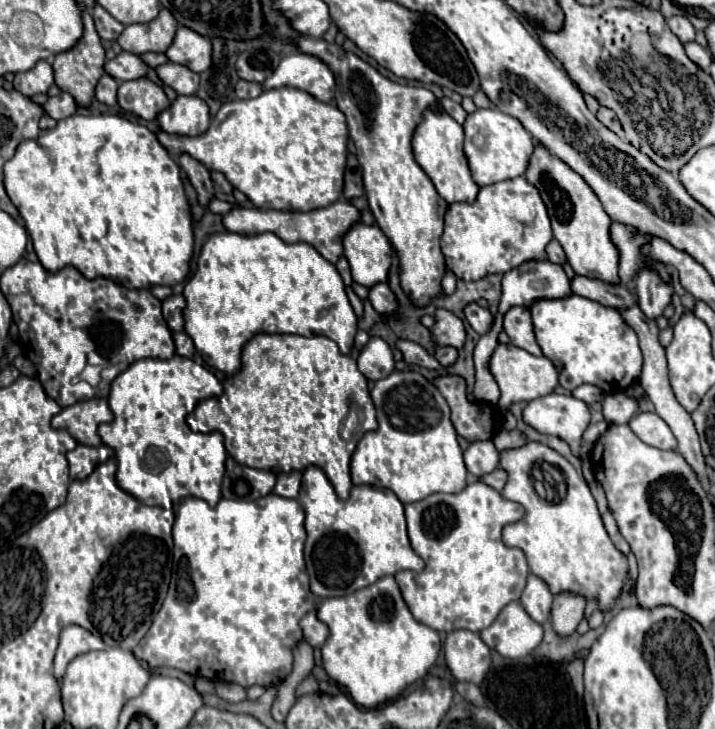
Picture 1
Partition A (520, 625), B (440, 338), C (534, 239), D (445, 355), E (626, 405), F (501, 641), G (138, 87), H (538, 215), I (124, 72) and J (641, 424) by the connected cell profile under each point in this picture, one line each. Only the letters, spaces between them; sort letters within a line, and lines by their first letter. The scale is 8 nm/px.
A F
B
C H
D
E
G
I
J

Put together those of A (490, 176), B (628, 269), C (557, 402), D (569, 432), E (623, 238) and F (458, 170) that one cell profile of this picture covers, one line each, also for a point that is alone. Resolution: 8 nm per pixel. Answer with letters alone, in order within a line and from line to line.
A
B E
C D
F

